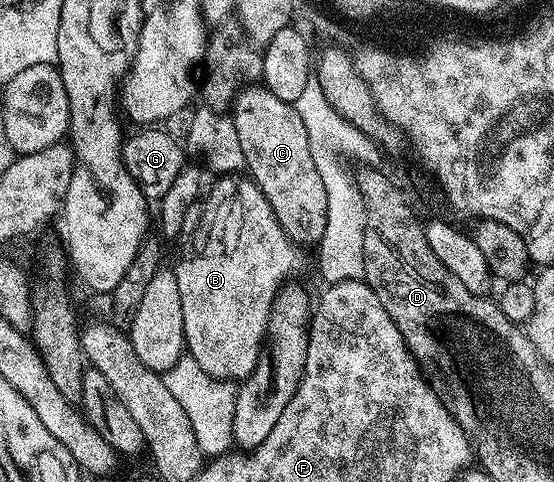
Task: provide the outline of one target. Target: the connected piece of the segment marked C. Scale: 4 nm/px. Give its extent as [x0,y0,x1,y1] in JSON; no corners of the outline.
[232,86,328,245]

